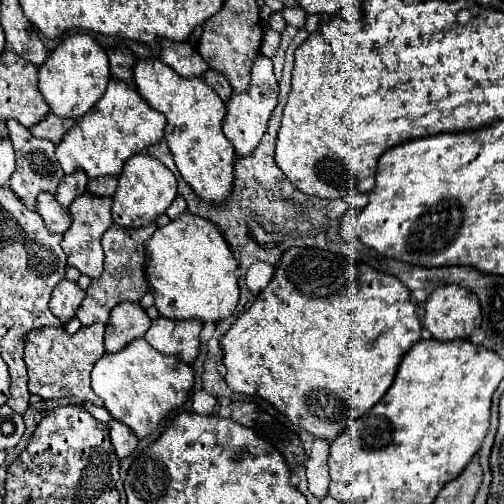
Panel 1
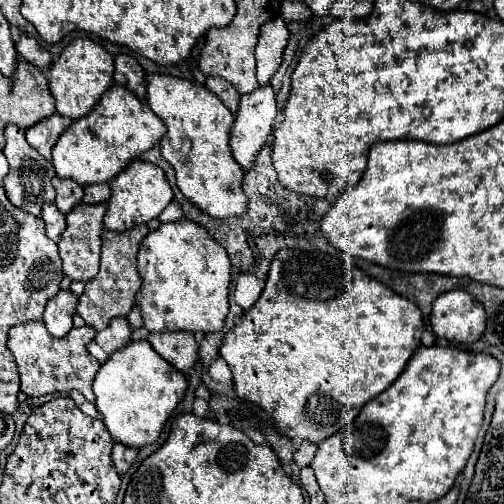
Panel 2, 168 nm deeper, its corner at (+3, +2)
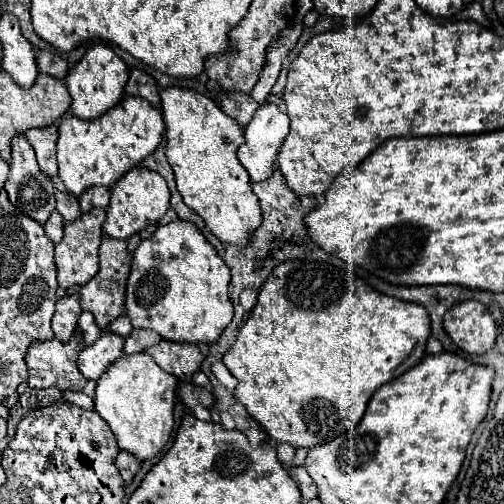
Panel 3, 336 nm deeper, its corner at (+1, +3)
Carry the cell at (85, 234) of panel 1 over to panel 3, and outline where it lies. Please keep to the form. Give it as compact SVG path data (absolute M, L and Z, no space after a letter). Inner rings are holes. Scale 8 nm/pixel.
M94 208L82 214L78 220L64 226L64 238L56 244L56 268L58 268L58 284L68 288L72 284L86 284L98 272L98 246L102 242L102 222L106 218L106 210Z

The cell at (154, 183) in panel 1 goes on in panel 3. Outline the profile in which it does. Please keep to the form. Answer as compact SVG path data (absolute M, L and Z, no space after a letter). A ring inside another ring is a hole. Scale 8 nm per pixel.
M144 166L132 168L110 190L112 190L112 198L106 210L104 234L112 238L128 238L130 234L140 232L148 224L156 224L170 208L170 190L168 190L166 180L158 172Z

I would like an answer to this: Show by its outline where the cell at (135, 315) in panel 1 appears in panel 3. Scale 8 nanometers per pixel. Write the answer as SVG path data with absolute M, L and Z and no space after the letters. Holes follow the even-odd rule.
M102 332L96 342L86 346L78 356L78 370L88 380L98 380L100 374L122 356L124 336L114 332Z

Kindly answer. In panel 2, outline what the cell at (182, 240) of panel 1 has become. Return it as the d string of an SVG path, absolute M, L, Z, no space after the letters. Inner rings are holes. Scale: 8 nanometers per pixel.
M182 217L150 231L140 243L138 273L142 285L136 295L136 307L150 333L216 333L224 327L232 281L230 259L224 247L216 245L198 223Z

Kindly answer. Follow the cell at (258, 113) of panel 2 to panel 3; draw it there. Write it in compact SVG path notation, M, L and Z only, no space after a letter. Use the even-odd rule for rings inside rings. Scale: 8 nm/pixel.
M264 102L256 108L254 118L244 128L244 144L238 148L238 160L250 174L252 182L270 178L276 152L290 128L288 116L276 104Z

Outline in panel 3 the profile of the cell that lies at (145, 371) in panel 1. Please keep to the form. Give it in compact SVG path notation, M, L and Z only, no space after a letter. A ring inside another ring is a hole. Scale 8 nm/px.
M146 352L124 354L108 366L96 384L94 410L108 422L120 450L130 452L138 460L146 460L164 448L174 428L172 410L176 384L178 380L172 374L166 374Z

